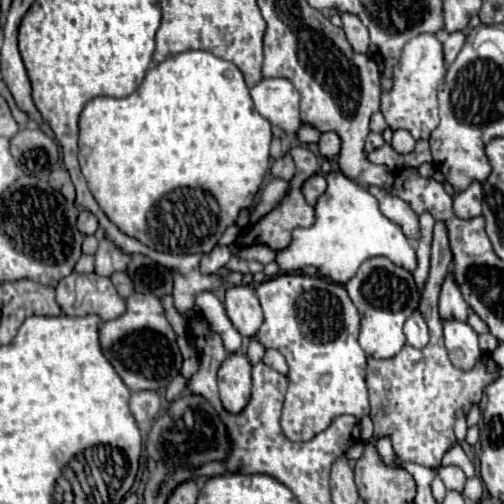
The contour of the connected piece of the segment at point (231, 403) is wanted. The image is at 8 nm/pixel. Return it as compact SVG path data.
M242 353L228 355L226 361L220 365L218 395L228 413L240 413L246 407L252 389L250 371L252 365Z

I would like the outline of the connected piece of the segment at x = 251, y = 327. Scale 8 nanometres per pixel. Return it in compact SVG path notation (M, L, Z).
M236 285L236 287L228 289L224 307L226 307L226 313L232 321L232 325L238 329L240 335L254 337L258 333L264 317L262 317L260 301L250 287Z

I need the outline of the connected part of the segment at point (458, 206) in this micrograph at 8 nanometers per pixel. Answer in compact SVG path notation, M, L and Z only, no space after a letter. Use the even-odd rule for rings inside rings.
M474 181L466 191L454 197L454 215L460 219L472 219L480 215L482 207L482 185Z

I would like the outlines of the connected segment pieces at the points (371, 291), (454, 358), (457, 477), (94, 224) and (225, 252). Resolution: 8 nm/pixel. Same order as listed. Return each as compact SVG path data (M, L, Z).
M372 257L370 261L364 261L360 265L358 273L350 281L346 281L344 287L362 317L358 343L364 353L374 359L394 357L406 343L402 325L410 317L410 313L418 309L420 303L420 291L418 285L414 287L412 273L394 265L388 257Z
M444 321L444 341L448 357L456 369L468 371L478 363L482 355L478 347L478 333L468 323Z
M448 465L448 467L440 467L440 479L444 481L446 489L448 491L458 491L462 493L464 491L464 483L466 483L466 475L460 467L454 467L454 465Z
M88 209L80 211L80 215L78 215L78 231L84 233L84 235L94 235L96 229L98 229L98 219Z
M216 245L208 255L202 257L202 261L200 261L200 269L202 269L202 273L206 273L206 275L216 273L216 271L220 271L220 269L228 263L230 257L232 257L232 251L230 251L228 247L220 247L220 245Z

